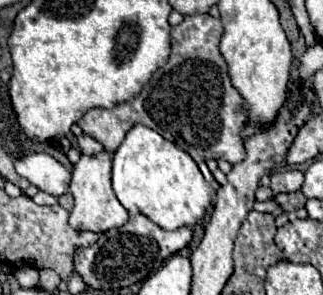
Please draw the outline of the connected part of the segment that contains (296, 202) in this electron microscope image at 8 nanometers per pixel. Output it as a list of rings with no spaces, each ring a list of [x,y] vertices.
[[[295,191],[295,193],[289,193],[289,195],[285,195],[285,193],[279,195],[279,205],[283,207],[283,213],[291,213],[291,211],[303,207],[305,201],[307,199],[305,199],[305,195],[301,191]]]

